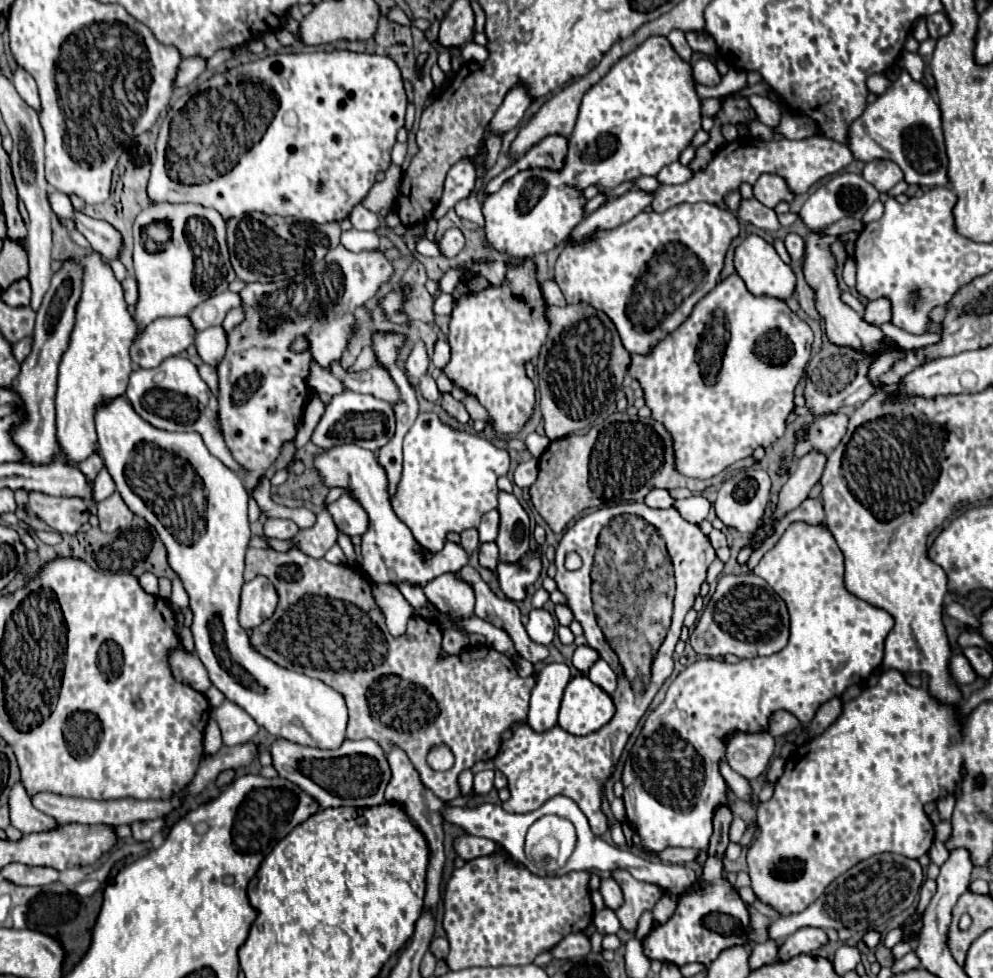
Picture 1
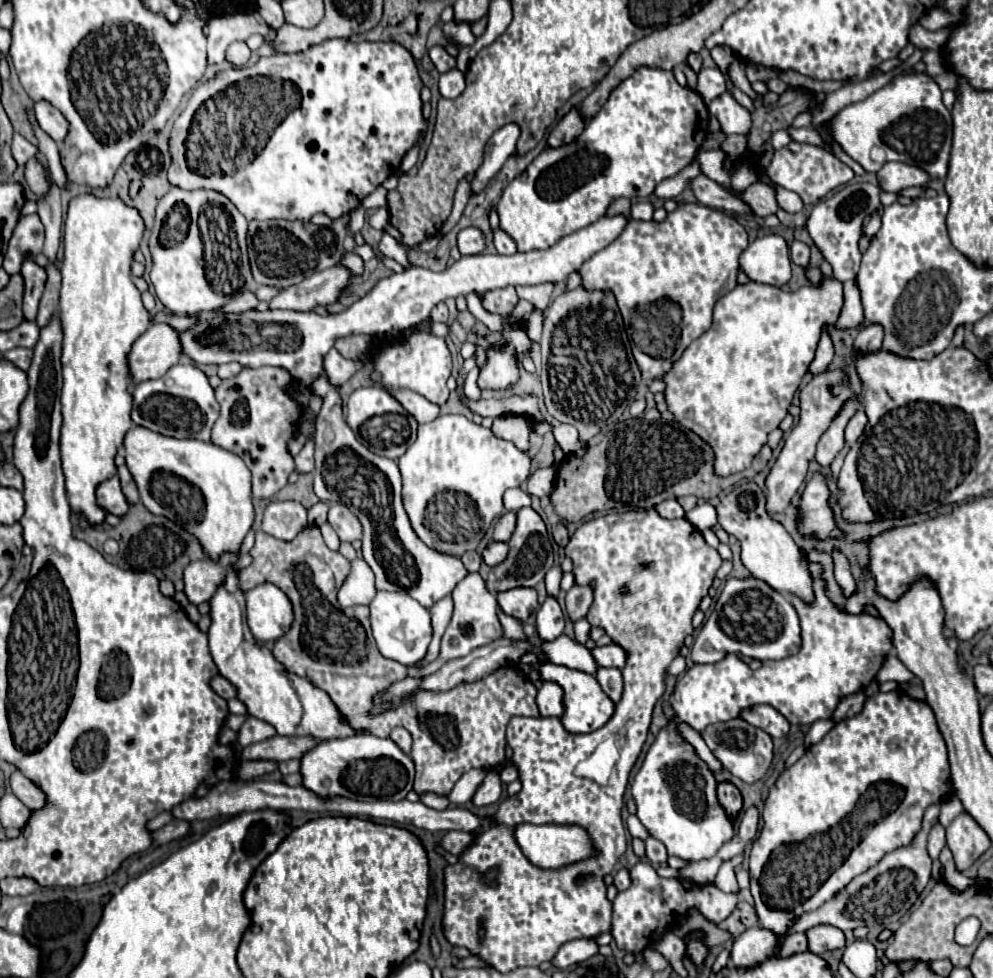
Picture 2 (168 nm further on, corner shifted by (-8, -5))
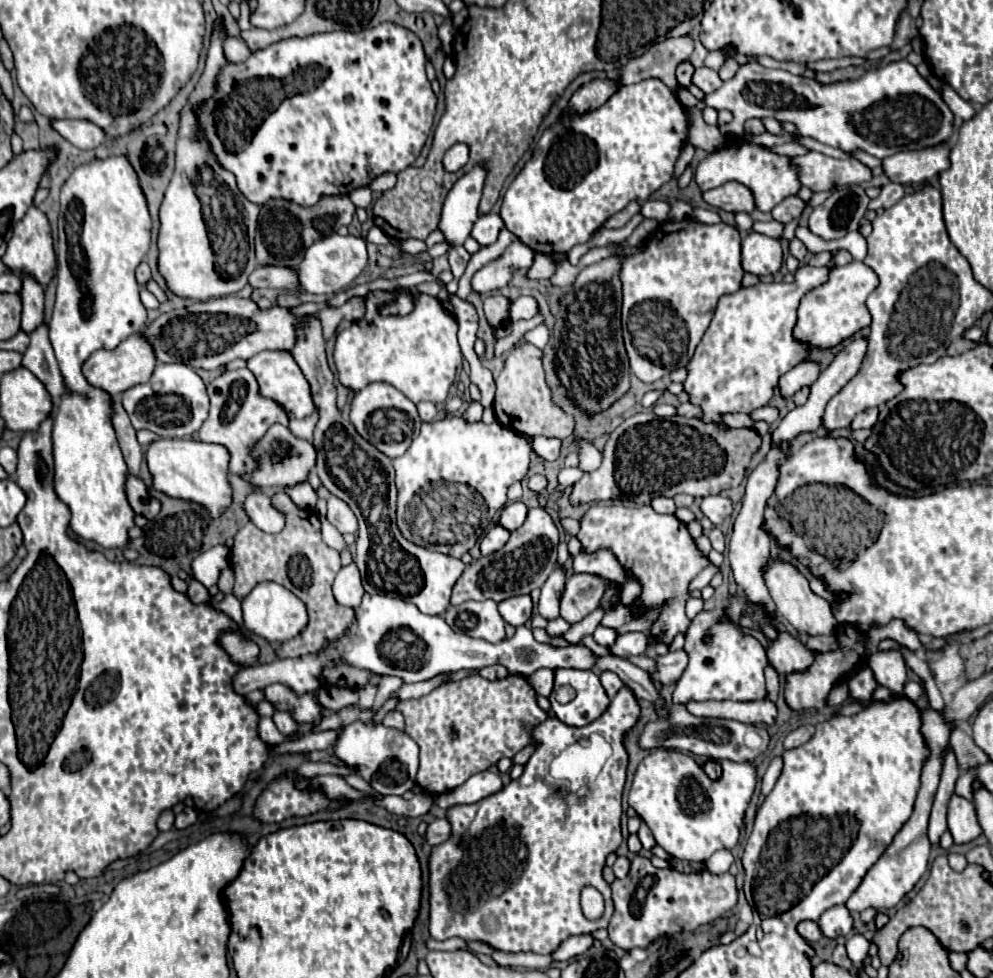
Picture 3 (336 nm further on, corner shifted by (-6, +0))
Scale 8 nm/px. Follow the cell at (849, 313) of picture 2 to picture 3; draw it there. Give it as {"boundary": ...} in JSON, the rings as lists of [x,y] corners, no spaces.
{"boundary":[[[851,261],[841,267],[829,269],[829,279],[825,285],[811,289],[797,309],[797,325],[793,327],[793,339],[801,341],[807,351],[811,349],[829,349],[837,347],[841,341],[849,339],[863,327],[871,325],[865,299],[877,287],[877,273],[869,269],[863,261]]]}

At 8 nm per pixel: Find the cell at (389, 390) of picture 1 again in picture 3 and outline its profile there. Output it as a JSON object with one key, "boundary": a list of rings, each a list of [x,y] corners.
{"boundary":[[[427,401],[417,403],[417,409],[419,409],[419,415],[421,415],[421,419],[423,419],[423,421],[435,421],[435,419],[437,419],[437,415],[439,415],[437,407],[435,407],[433,403],[427,403]]]}

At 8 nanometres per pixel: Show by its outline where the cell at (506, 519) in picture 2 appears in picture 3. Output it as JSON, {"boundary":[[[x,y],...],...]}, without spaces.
{"boundary":[[[517,501],[517,503],[511,503],[511,505],[507,505],[507,507],[503,509],[499,523],[501,523],[507,531],[515,531],[515,529],[519,529],[519,527],[523,525],[525,517],[527,517],[527,507]]]}

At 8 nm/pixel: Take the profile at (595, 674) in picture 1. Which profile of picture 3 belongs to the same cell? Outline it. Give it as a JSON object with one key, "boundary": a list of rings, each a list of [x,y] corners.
{"boundary":[[[603,671],[601,673],[601,683],[603,683],[603,687],[605,687],[605,691],[607,691],[607,695],[613,699],[615,695],[617,695],[617,691],[623,687],[623,681],[613,673],[613,671]]]}

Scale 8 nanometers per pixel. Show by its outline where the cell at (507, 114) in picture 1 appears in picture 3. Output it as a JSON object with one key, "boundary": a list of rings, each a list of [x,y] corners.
{"boundary":[[[479,163],[469,173],[465,173],[445,197],[439,231],[445,235],[445,241],[451,247],[463,245],[465,239],[471,235],[473,223],[479,217],[477,207],[479,207],[485,175],[487,173],[483,169],[483,163]]]}

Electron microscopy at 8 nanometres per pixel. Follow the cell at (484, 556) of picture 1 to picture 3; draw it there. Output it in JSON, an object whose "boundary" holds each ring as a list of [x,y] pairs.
{"boundary":[[[495,525],[495,527],[483,537],[483,541],[481,541],[481,553],[483,553],[483,555],[489,555],[489,553],[493,553],[493,551],[499,551],[507,541],[509,541],[509,531],[507,531],[505,527],[501,527],[501,525]]]}

